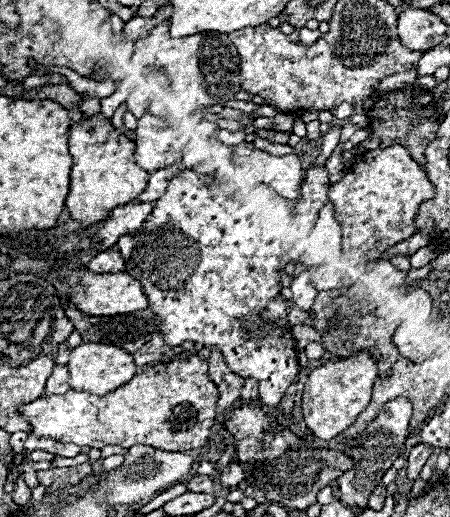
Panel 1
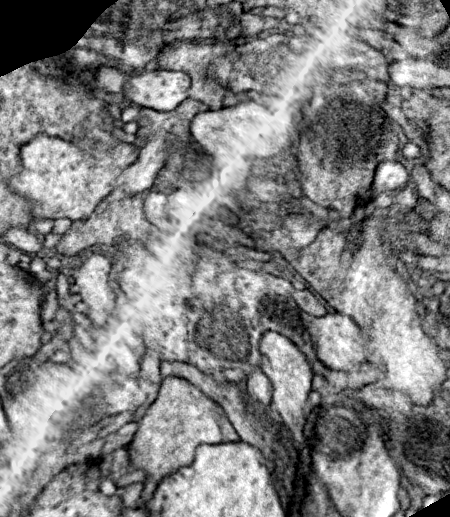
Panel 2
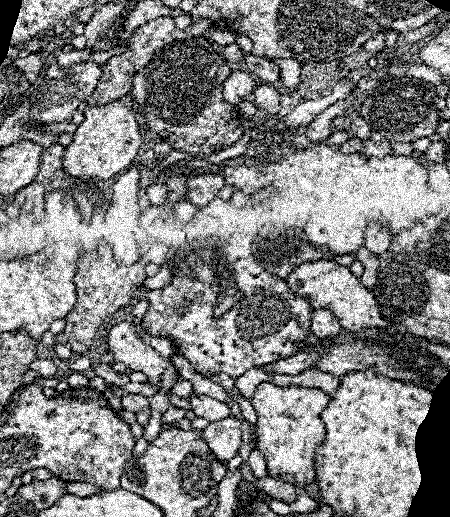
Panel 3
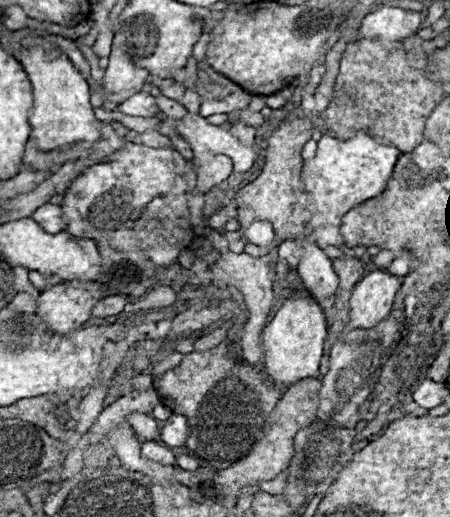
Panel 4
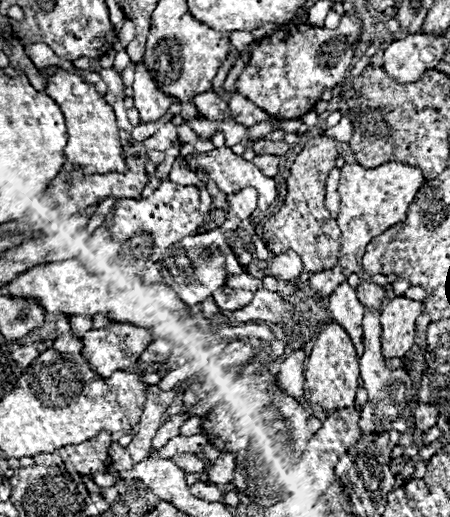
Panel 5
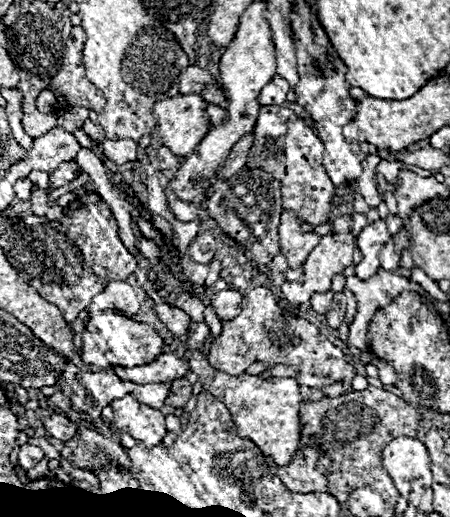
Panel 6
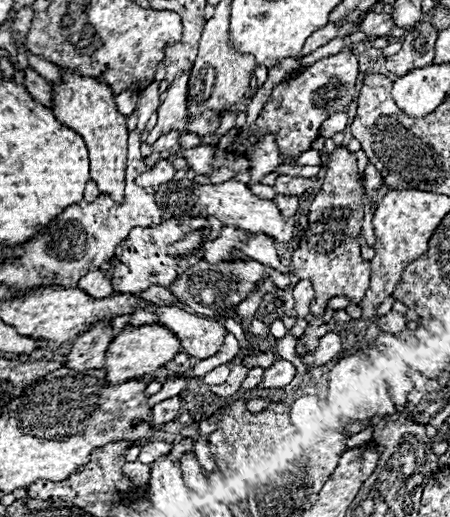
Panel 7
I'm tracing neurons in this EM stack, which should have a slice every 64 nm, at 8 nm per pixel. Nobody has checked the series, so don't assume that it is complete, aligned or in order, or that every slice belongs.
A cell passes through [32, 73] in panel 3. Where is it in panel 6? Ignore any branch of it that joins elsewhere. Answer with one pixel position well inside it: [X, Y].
[61, 429]

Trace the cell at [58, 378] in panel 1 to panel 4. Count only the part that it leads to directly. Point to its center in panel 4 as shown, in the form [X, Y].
[22, 302]

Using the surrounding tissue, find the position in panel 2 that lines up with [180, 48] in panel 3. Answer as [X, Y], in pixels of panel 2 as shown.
[374, 112]

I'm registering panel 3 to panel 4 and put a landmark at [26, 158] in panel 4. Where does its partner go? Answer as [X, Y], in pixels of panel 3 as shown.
[334, 386]

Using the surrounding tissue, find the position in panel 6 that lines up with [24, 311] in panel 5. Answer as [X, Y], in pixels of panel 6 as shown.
[230, 32]

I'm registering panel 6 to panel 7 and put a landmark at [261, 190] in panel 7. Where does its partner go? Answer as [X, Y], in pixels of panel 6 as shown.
[338, 280]

